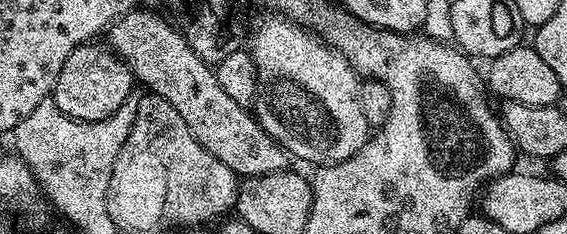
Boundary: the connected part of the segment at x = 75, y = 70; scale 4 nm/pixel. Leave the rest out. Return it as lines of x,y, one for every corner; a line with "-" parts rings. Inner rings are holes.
101,42
82,43
64,61
64,69
60,69
60,77
56,77
54,104
68,117
76,121
104,121
104,117
112,117
120,105
135,90
136,80
128,65
119,59
109,46

